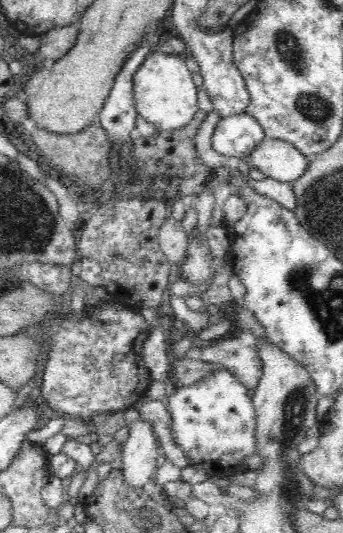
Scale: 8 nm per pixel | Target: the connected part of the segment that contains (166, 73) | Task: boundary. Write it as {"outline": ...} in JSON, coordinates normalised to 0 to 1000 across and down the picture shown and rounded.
{"outline":[[[464,94],[434,99],[391,143],[391,186],[402,214],[464,246],[516,244],[551,233],[580,205],[577,165],[542,113]]]}

